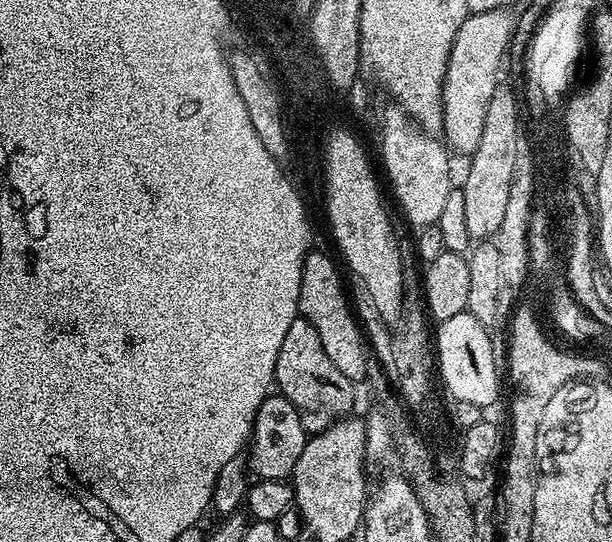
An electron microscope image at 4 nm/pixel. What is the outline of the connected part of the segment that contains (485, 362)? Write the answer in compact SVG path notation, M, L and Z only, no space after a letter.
M465 311L454 315L454 319L439 322L437 329L440 330L434 333L434 357L438 362L438 377L440 369L440 377L448 388L447 396L453 401L474 403L481 407L494 404L500 397L501 370L494 361L489 326Z

